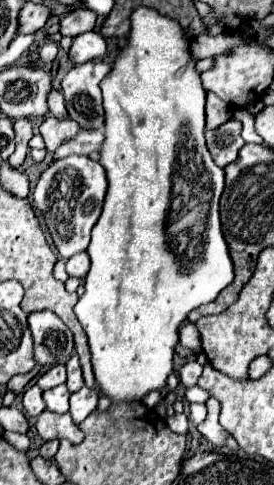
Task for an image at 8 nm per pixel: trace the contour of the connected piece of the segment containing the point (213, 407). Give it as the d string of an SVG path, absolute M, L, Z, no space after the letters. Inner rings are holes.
M210 398L206 402L208 408L208 416L206 420L198 426L198 432L214 446L214 448L222 448L222 450L238 450L238 442L220 426L218 422L218 412L220 412L220 404L218 400Z

